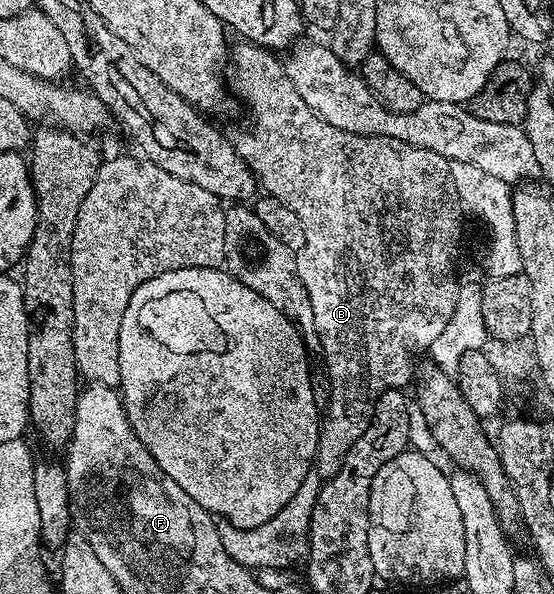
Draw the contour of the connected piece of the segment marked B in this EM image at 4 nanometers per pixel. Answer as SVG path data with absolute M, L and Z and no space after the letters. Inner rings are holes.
M239 40L230 47L229 50L229 66L235 70L235 82L233 78L233 90L239 93L241 101L247 105L247 110L251 113L251 127L243 130L239 135L234 135L233 145L236 152L241 156L241 160L245 160L245 164L250 166L251 171L255 173L258 185L263 186L270 197L278 200L290 213L297 216L297 220L301 220L301 228L305 232L305 244L301 244L301 248L295 255L295 263L297 264L297 276L301 276L301 284L305 284L305 292L309 292L309 304L313 304L313 324L317 324L317 336L321 340L321 359L322 365L327 371L327 383L329 384L329 400L325 407L325 413L321 418L319 428L319 443L317 444L317 452L315 453L315 461L313 468L318 472L323 480L330 480L341 468L341 464L345 460L345 456L349 456L349 448L353 448L353 444L357 444L357 440L361 440L361 436L365 432L365 428L369 428L369 424L373 420L373 408L375 401L381 396L381 392L386 390L403 390L411 382L411 345L414 342L420 342L423 348L430 348L433 340L437 340L437 336L441 336L441 332L445 332L445 324L449 324L449 316L453 316L453 308L457 308L457 296L459 295L459 287L461 278L455 275L455 265L459 262L459 245L463 242L463 214L465 215L465 207L460 202L457 194L456 185L453 184L453 175L450 171L452 163L447 161L445 156L437 156L437 152L429 152L429 148L417 148L413 144L405 144L401 140L393 140L389 136L357 136L353 132L341 132L341 128L333 128L333 124L325 124L325 120L321 120L321 116L317 116L313 112L313 108L309 108L309 104L305 104L305 100L301 100L301 96L297 92L297 88L293 88L293 80L289 80L286 65L282 61L279 62L274 53L265 49L264 46L256 46L255 43L246 40Z

